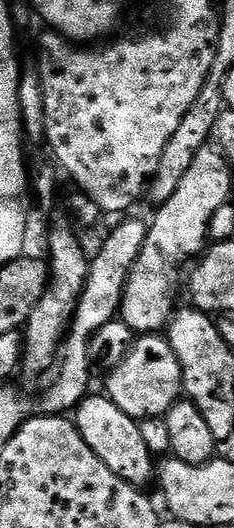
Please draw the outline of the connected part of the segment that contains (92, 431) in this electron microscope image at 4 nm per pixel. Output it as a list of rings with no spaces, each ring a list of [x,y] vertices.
[[[105,394],[87,395],[86,399],[78,405],[73,413],[74,425],[80,430],[84,442],[92,446],[92,454],[112,470],[121,480],[126,480],[130,484],[146,486],[149,480],[153,481],[156,476],[156,460],[151,456],[148,446],[144,443],[144,438],[140,434],[138,421],[134,420],[120,406],[116,406]]]

